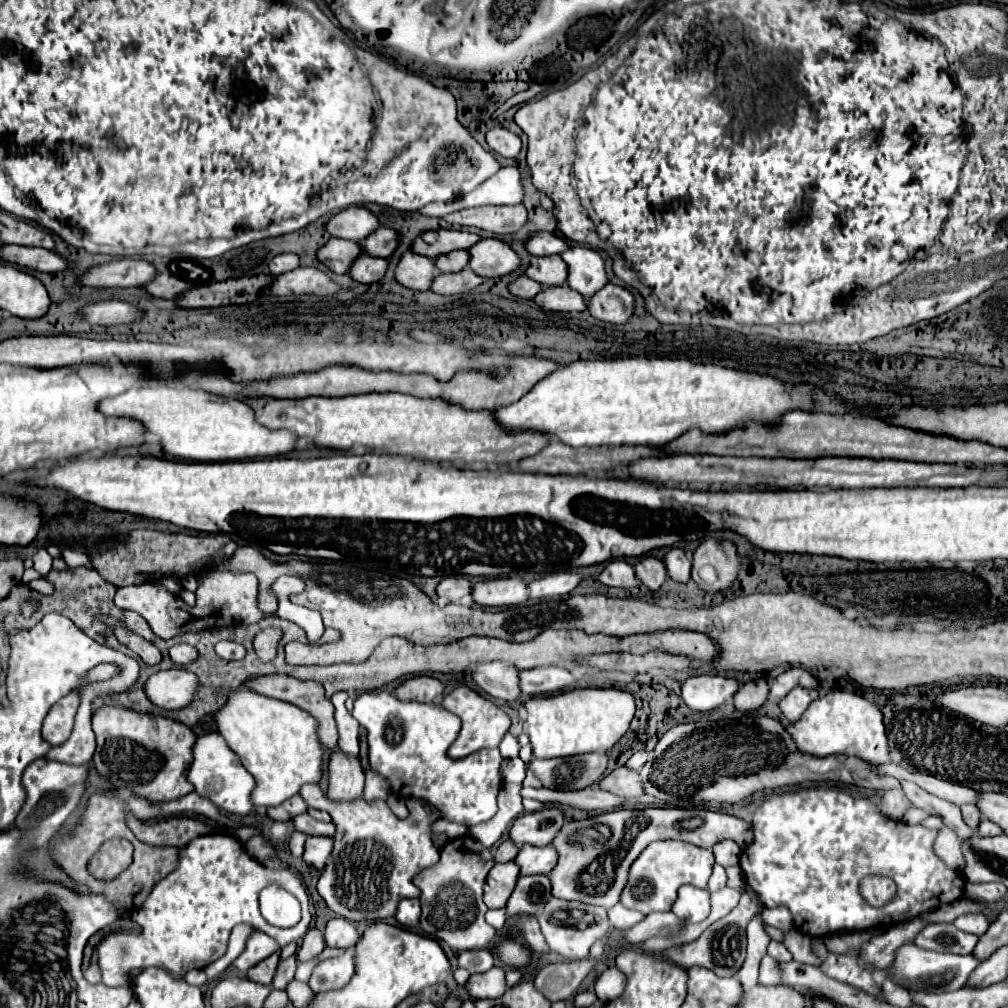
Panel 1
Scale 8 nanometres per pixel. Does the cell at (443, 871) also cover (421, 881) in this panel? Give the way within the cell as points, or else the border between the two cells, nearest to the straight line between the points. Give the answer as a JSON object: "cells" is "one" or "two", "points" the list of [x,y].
{"cells":"one","points":[[433,879]]}

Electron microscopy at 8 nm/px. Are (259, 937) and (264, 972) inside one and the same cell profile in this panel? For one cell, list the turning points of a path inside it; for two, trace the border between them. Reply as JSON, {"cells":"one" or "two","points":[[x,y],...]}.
{"cells":"two","points":[[246,975],[250,968],[259,964],[268,956],[279,952]]}

